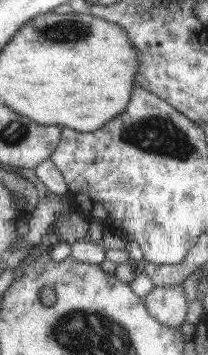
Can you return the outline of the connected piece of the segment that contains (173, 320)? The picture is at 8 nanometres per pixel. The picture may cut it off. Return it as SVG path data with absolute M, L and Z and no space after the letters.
M182 284L156 287L143 297L143 301L163 327L180 329L186 321L188 302Z

